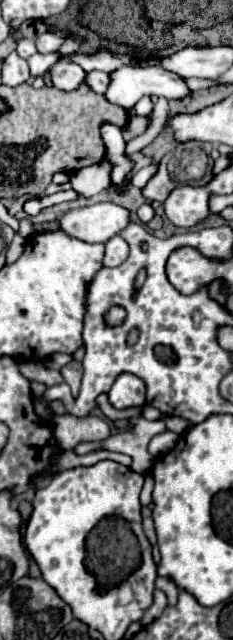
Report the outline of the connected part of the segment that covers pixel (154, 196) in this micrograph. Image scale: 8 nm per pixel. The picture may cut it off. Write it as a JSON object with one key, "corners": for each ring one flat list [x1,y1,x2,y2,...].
{"corners":[[169,156,161,158,161,168,157,172,155,178,149,180,149,184,143,188,143,196,149,198,149,200,157,200,157,202,165,202,169,192,177,188,177,184,171,180,169,172,167,172,167,160]]}

